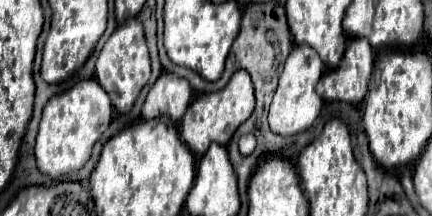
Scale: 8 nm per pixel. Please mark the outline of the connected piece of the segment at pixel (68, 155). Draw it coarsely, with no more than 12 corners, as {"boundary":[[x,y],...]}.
{"boundary":[[96,79],[50,97],[40,173],[82,169],[112,119]]}

